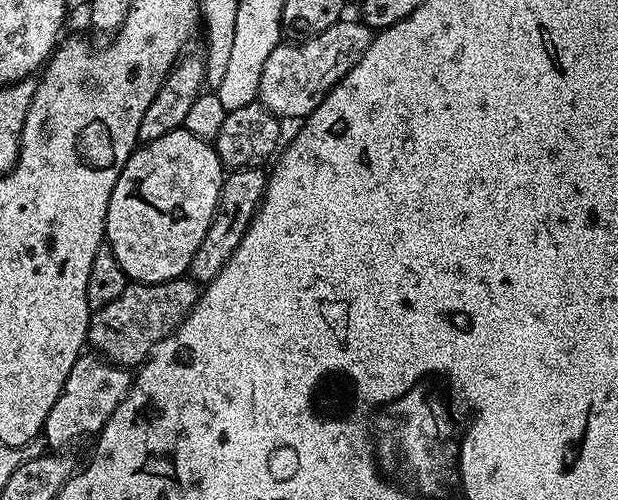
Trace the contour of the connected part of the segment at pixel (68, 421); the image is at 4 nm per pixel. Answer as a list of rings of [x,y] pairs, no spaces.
[[[86,352],[75,363],[75,367],[71,367],[71,375],[67,375],[67,383],[63,383],[63,391],[59,399],[55,399],[51,415],[47,415],[43,430],[46,446],[50,450],[61,451],[64,445],[80,437],[92,438],[100,434],[107,419],[111,419],[115,407],[119,407],[119,403],[129,393],[130,384],[131,373],[128,368],[114,365],[96,352]]]

